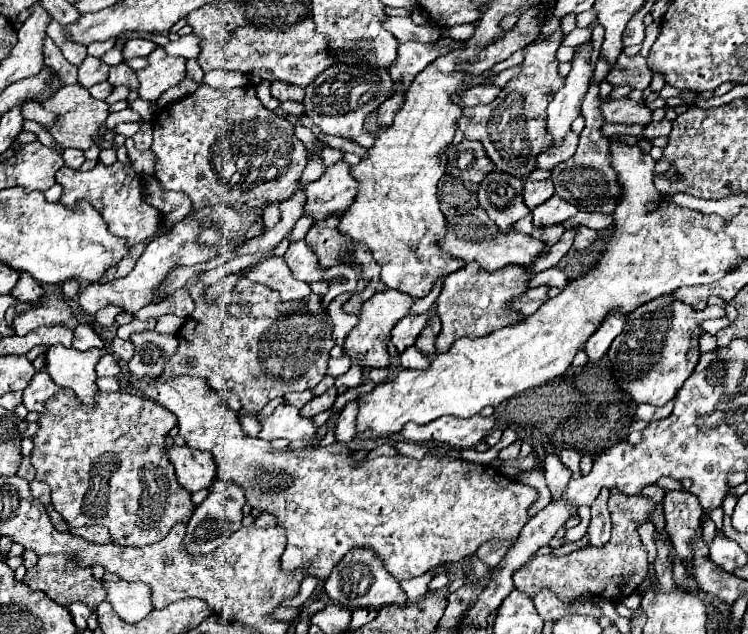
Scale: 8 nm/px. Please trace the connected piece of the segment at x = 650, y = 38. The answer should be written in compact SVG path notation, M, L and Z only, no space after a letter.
M652 22L652 24L646 28L646 38L644 38L642 50L640 50L640 54L642 54L644 58L648 58L650 48L652 48L652 44L654 44L656 38L658 38L658 30L660 30L660 24L656 24L656 22Z

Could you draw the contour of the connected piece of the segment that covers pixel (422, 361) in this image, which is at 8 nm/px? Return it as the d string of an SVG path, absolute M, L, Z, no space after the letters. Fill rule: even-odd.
M410 346L402 356L400 356L400 362L404 368L408 370L424 370L430 366L430 358L422 352L416 350L416 346Z

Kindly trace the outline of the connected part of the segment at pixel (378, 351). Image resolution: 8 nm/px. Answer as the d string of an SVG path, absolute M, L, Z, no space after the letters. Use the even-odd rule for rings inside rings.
M386 290L386 292L376 292L370 300L366 300L362 304L362 312L360 312L360 322L356 324L356 328L352 328L352 332L348 334L342 350L344 356L348 356L350 360L354 360L360 368L372 370L372 368L386 368L390 364L390 354L386 352L386 338L390 338L390 330L394 328L394 324L404 318L410 312L414 298L410 298L408 294L402 294L398 290Z

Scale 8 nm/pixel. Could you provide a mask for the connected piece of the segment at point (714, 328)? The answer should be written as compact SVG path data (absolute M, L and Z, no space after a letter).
M720 318L720 320L706 320L706 322L702 322L702 328L704 328L708 334L716 336L716 332L722 330L722 328L726 328L728 324L730 324L728 318Z

